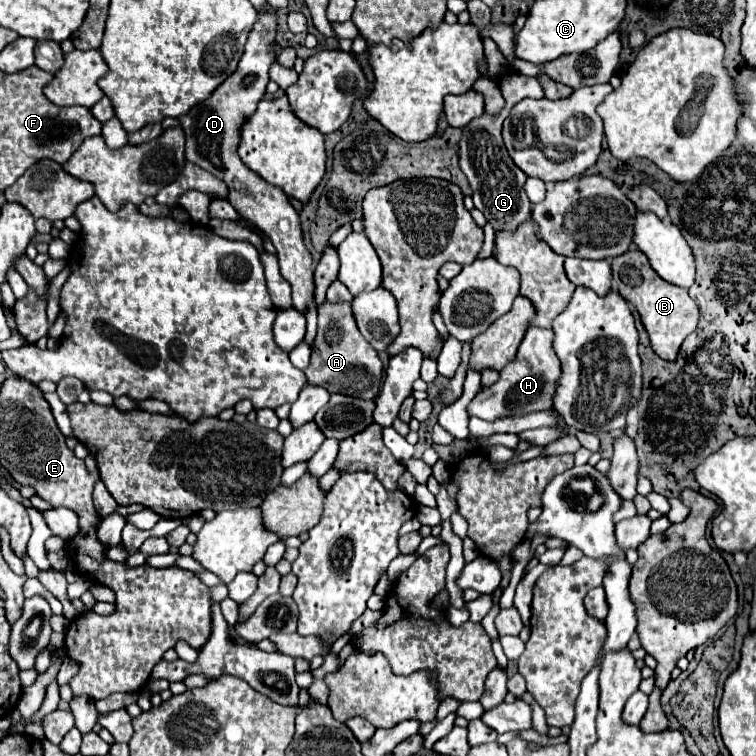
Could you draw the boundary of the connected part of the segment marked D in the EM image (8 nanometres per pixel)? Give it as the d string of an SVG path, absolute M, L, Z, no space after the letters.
M261 14L257 24L253 26L253 32L249 34L249 42L245 44L245 54L237 70L211 94L211 98L193 106L189 114L183 114L179 118L179 124L187 138L187 150L185 150L187 160L211 172L221 182L225 182L229 188L227 202L243 218L253 222L259 230L263 230L271 238L277 250L281 276L293 288L293 308L299 310L301 314L307 314L309 304L315 302L313 298L313 270L315 268L313 268L313 258L303 244L299 216L295 208L289 204L285 192L277 186L267 184L263 178L259 178L259 174L253 174L253 170L249 170L237 154L239 124L243 122L243 118L255 112L259 100L265 96L265 88L269 82L269 64L273 62L273 54L269 46L275 42L275 30L277 30L275 14L269 14L269 16Z

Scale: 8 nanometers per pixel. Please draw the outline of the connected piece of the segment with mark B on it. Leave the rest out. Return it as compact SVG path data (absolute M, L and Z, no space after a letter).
M629 250L617 258L611 260L613 270L613 288L621 292L641 314L641 320L649 332L653 350L663 360L675 360L679 346L697 328L697 302L687 294L687 290L673 286L665 282L663 278L657 278L657 272L649 266L649 260L639 250Z

